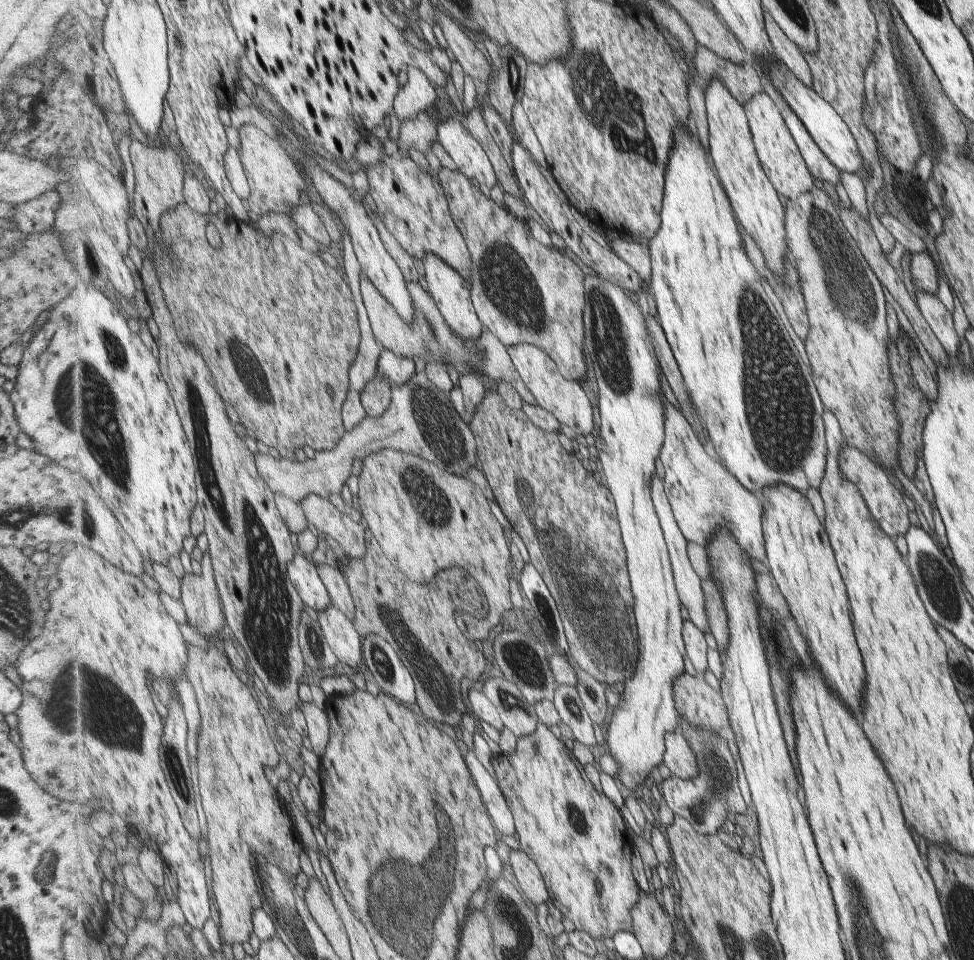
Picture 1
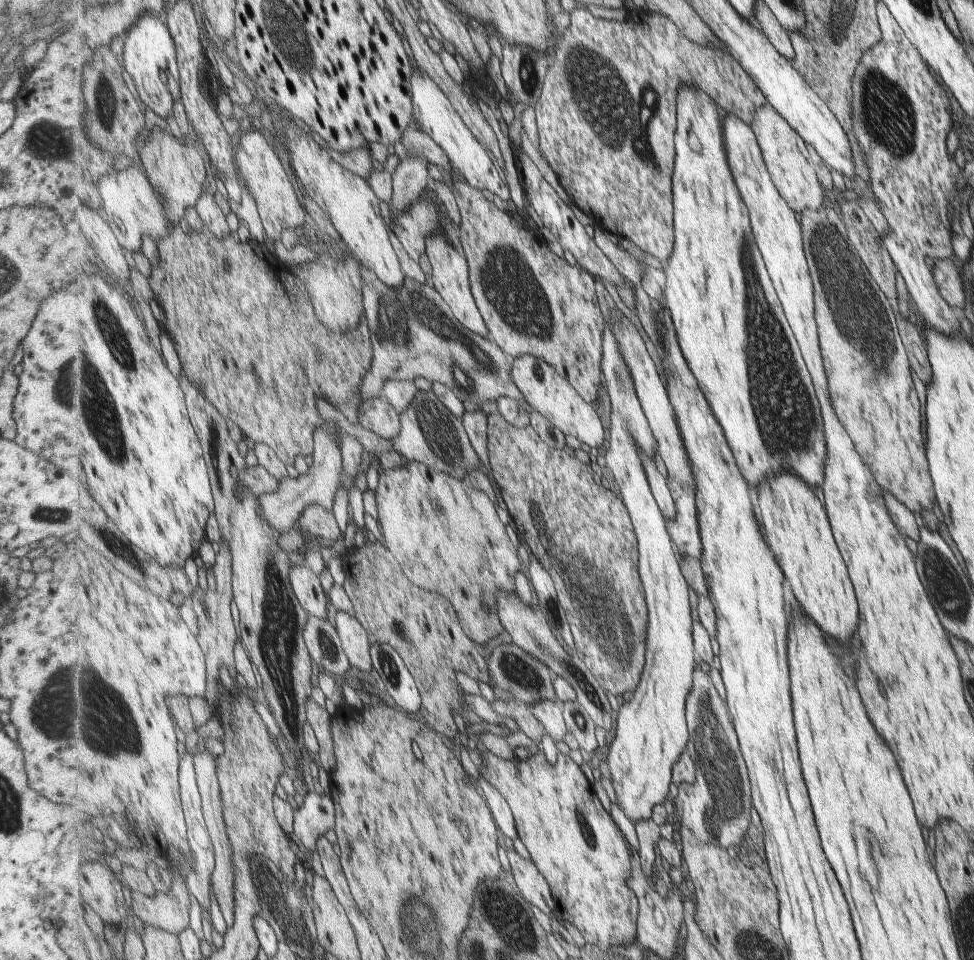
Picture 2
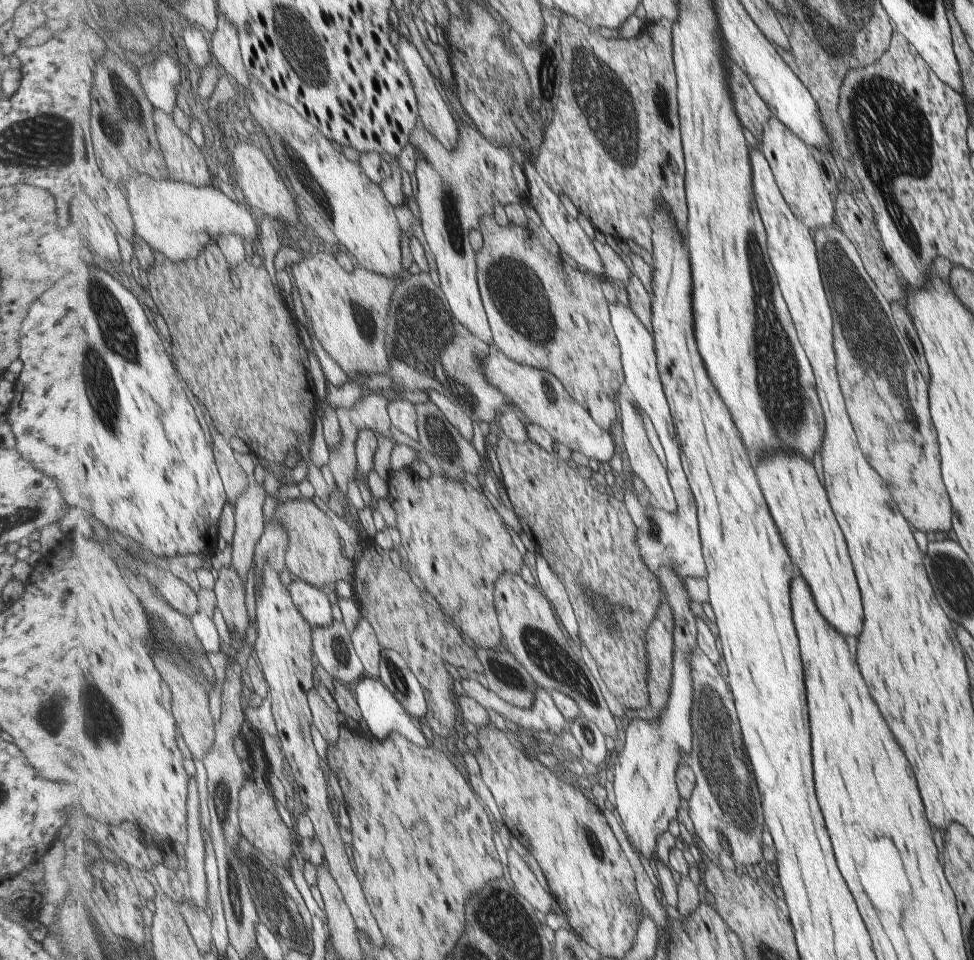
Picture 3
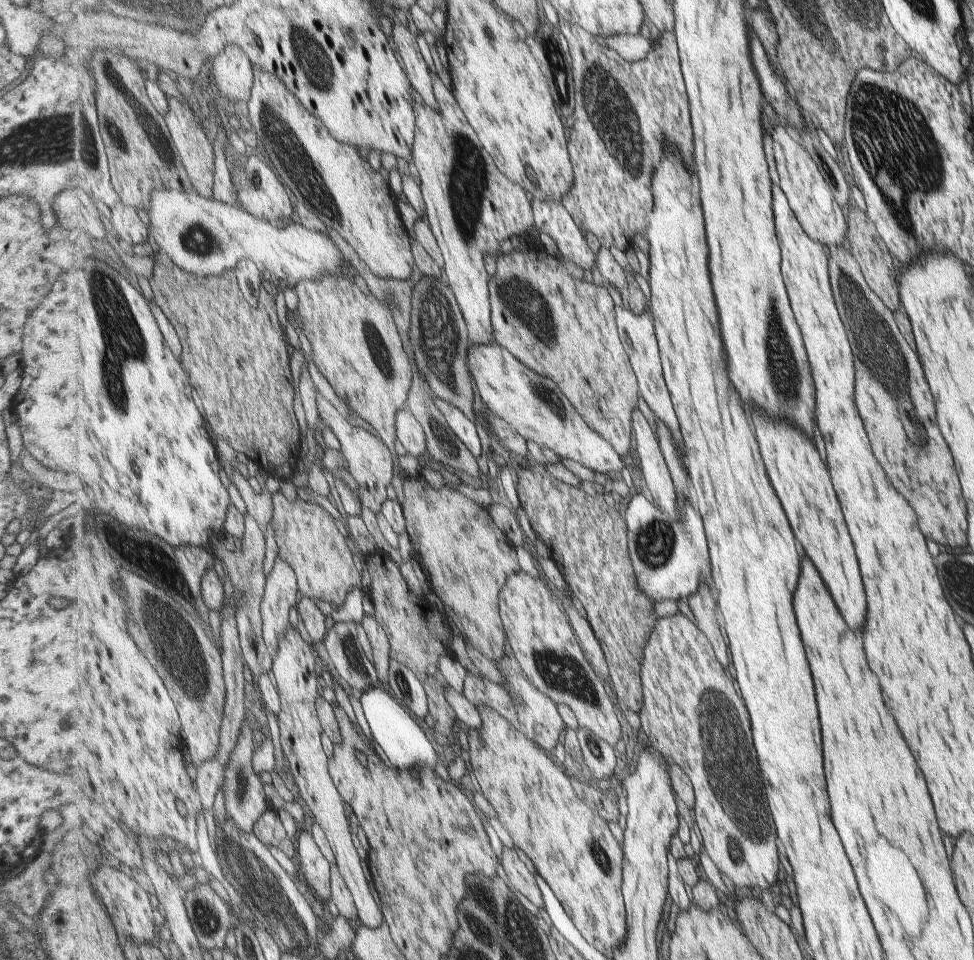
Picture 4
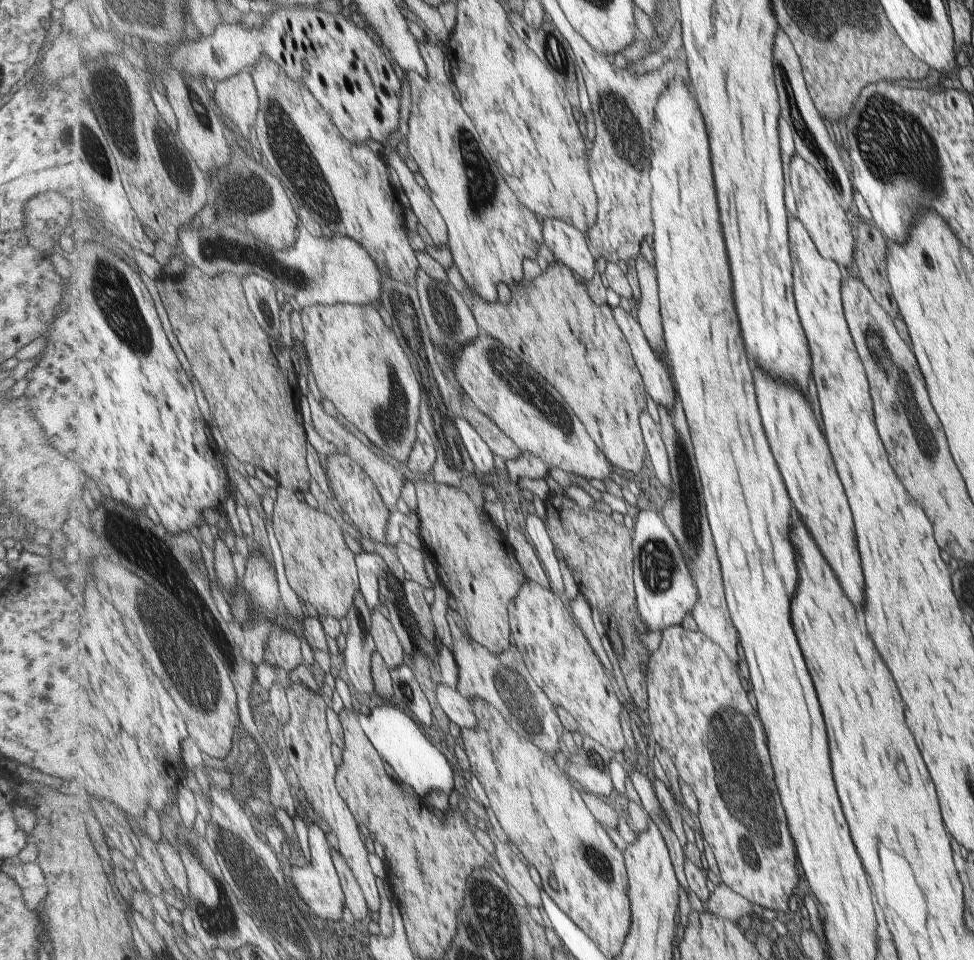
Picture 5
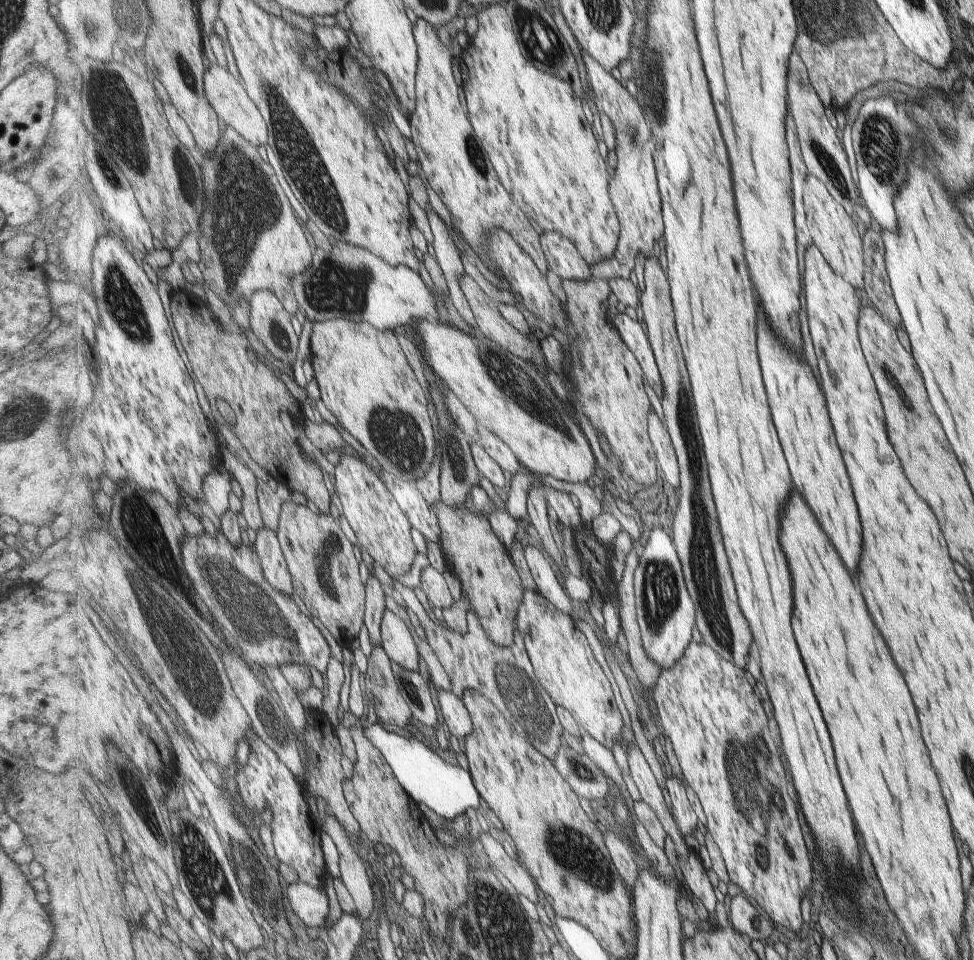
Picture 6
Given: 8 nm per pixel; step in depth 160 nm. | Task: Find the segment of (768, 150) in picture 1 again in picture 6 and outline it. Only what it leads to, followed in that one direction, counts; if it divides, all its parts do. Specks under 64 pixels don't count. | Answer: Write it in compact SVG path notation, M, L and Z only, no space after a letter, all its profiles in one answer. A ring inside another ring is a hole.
M805 174L803 183L803 211L805 212L805 224L809 230L809 236L813 245L827 265L837 276L849 282L853 288L862 290L863 287L863 252L861 252L861 236L849 215L837 203L825 186L813 176Z

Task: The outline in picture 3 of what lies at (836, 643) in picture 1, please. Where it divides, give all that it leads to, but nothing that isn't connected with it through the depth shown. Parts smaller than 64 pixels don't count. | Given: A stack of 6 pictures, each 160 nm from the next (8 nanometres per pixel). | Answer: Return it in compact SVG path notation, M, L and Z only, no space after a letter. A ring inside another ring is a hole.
M799 453L763 454L758 458L757 476L765 484L764 500L769 500L769 508L773 508L772 519L781 528L780 536L785 536L786 551L809 584L818 611L842 635L859 634L863 612L847 545L811 462Z

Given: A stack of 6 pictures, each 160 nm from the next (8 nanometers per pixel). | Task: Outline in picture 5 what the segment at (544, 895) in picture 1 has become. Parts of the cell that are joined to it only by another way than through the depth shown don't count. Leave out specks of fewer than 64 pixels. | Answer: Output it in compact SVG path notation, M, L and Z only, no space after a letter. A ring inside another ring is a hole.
M499 842L499 846L497 846L497 858L499 858L499 864L501 864L501 868L503 868L505 880L507 880L517 892L521 892L521 896L527 900L529 906L541 908L541 906L543 906L541 888L533 882L533 876L531 876L531 872L529 872L529 866L521 860L517 848L515 848L513 844L503 844L503 842Z

